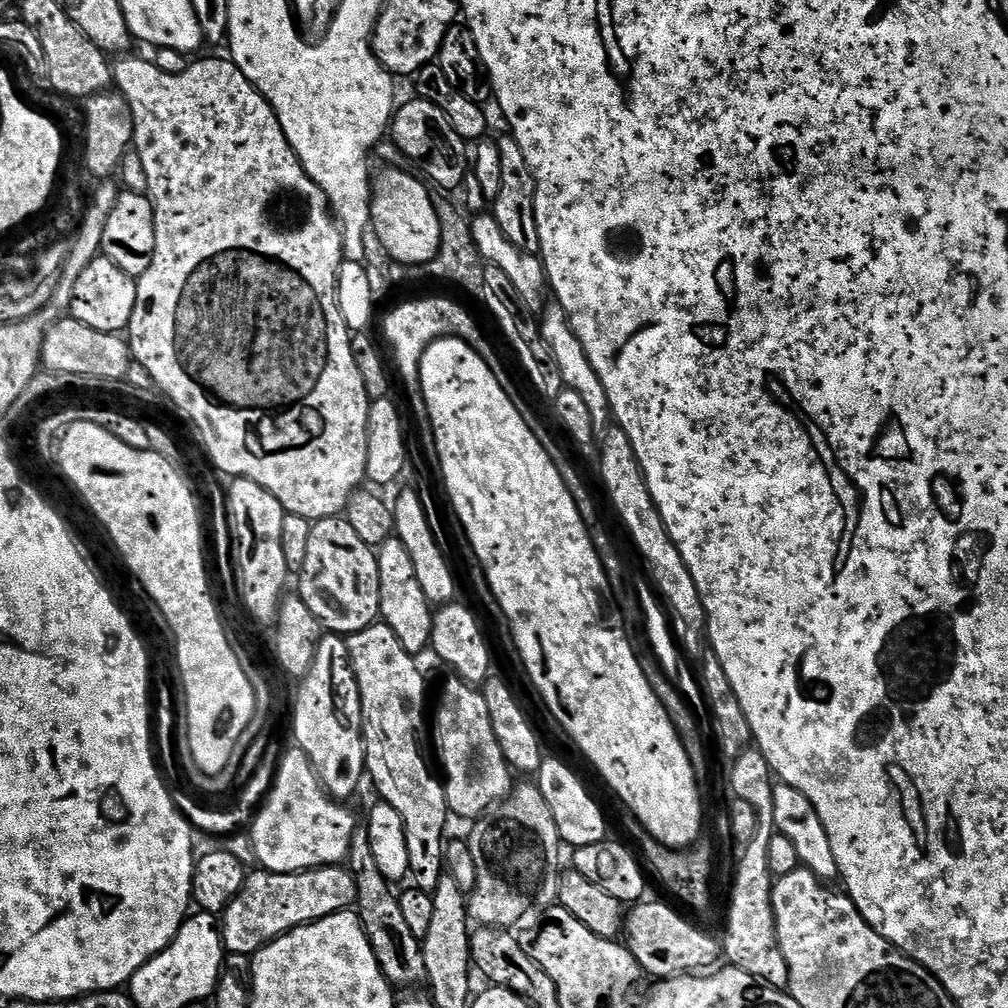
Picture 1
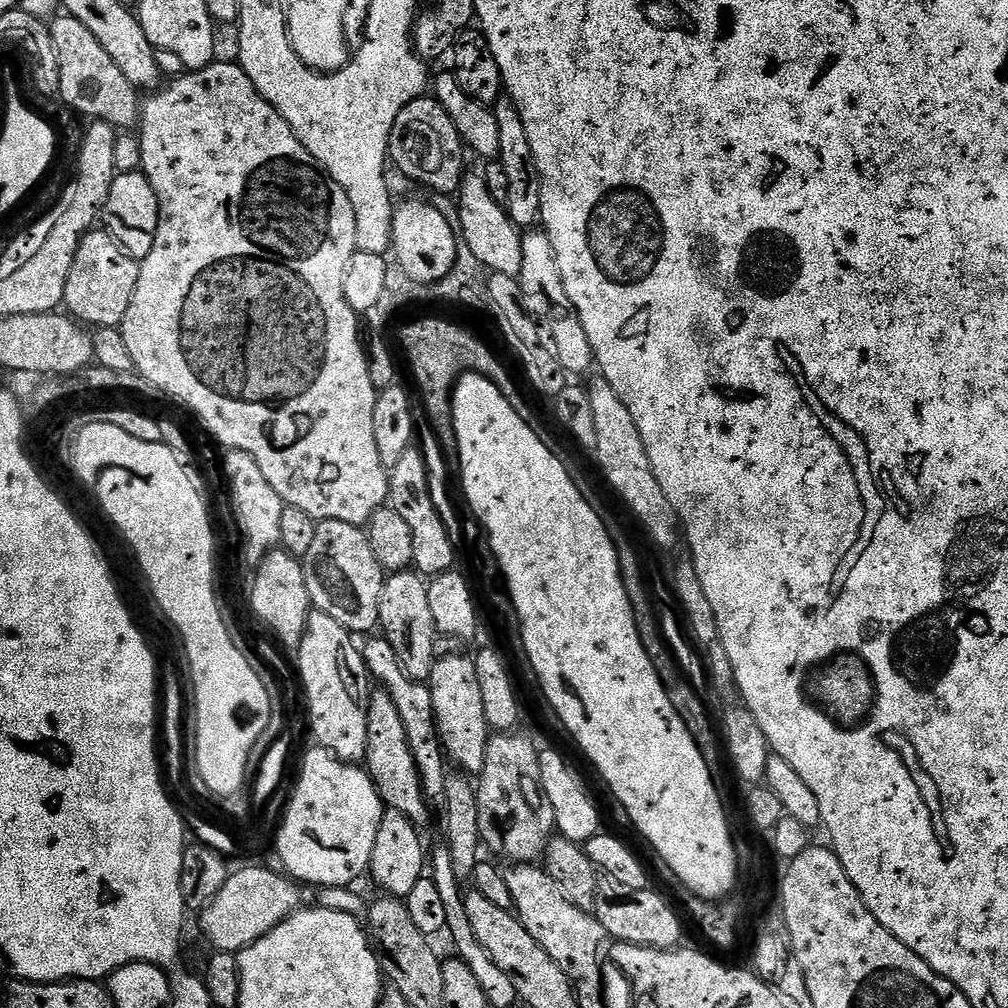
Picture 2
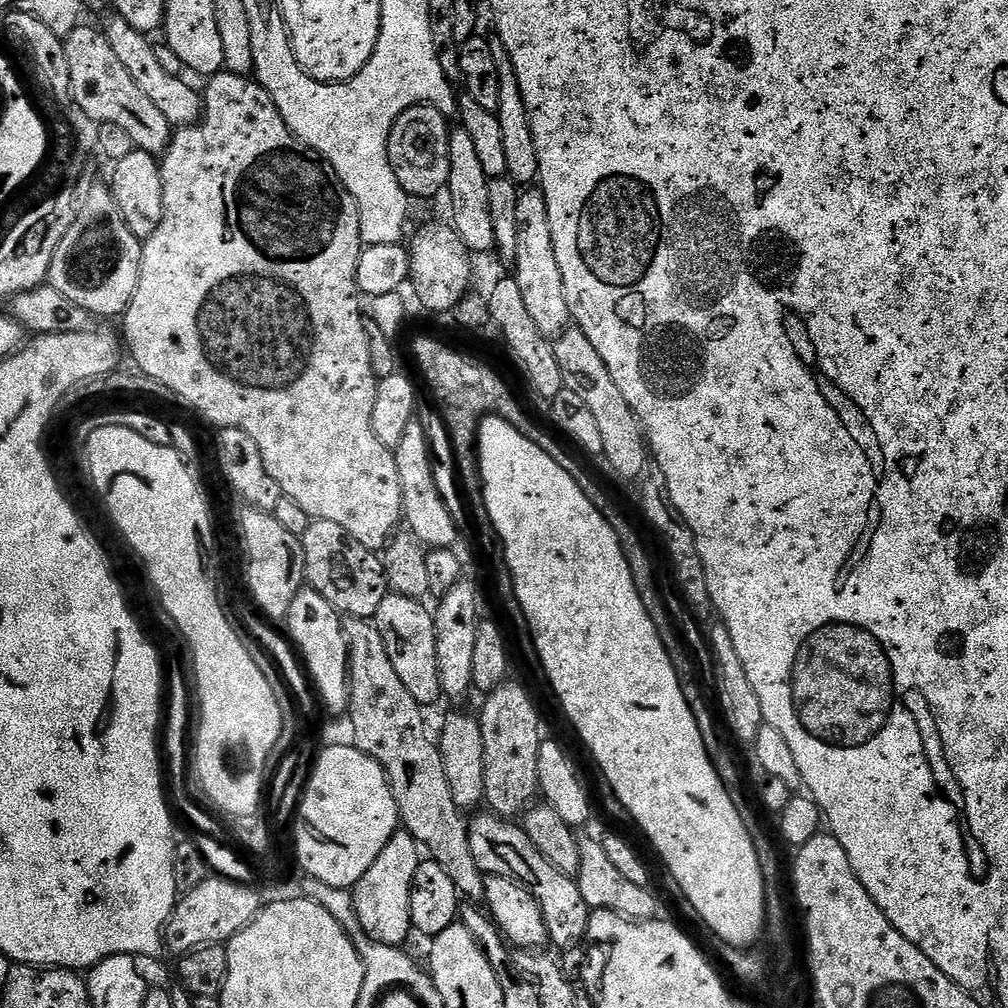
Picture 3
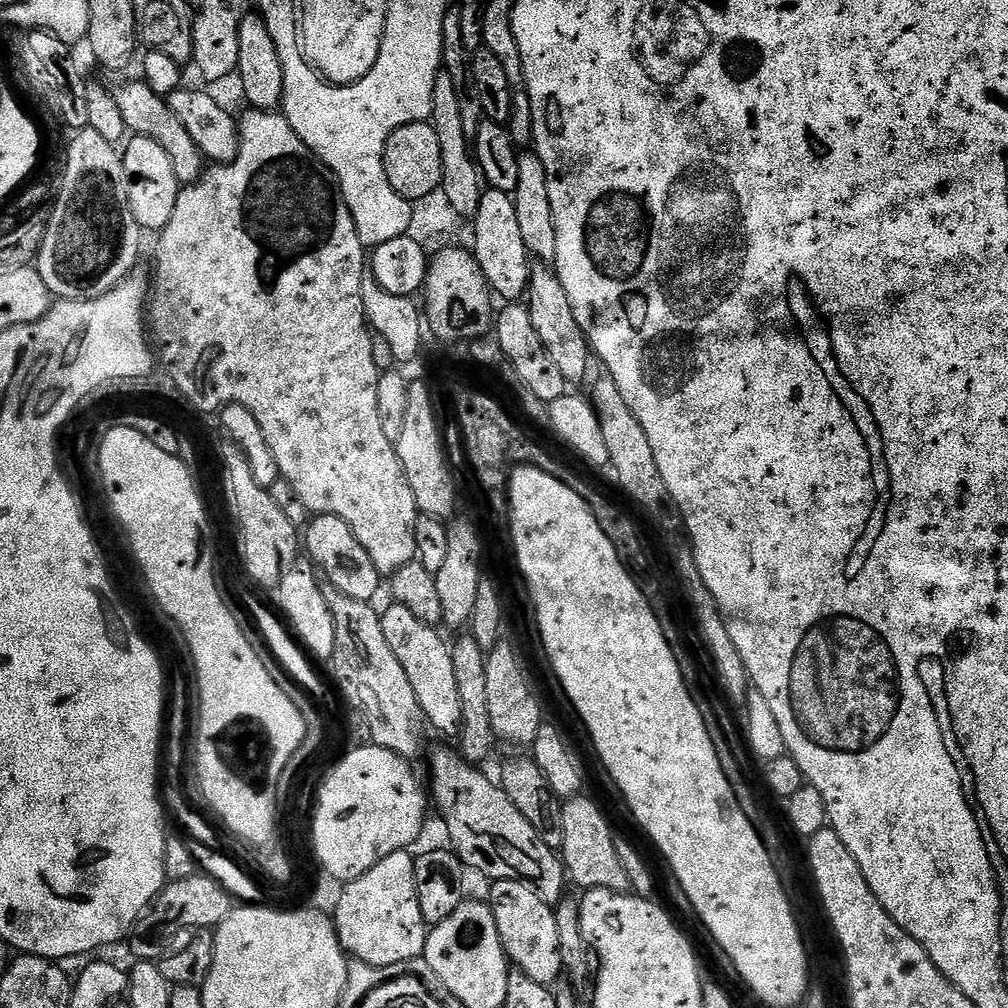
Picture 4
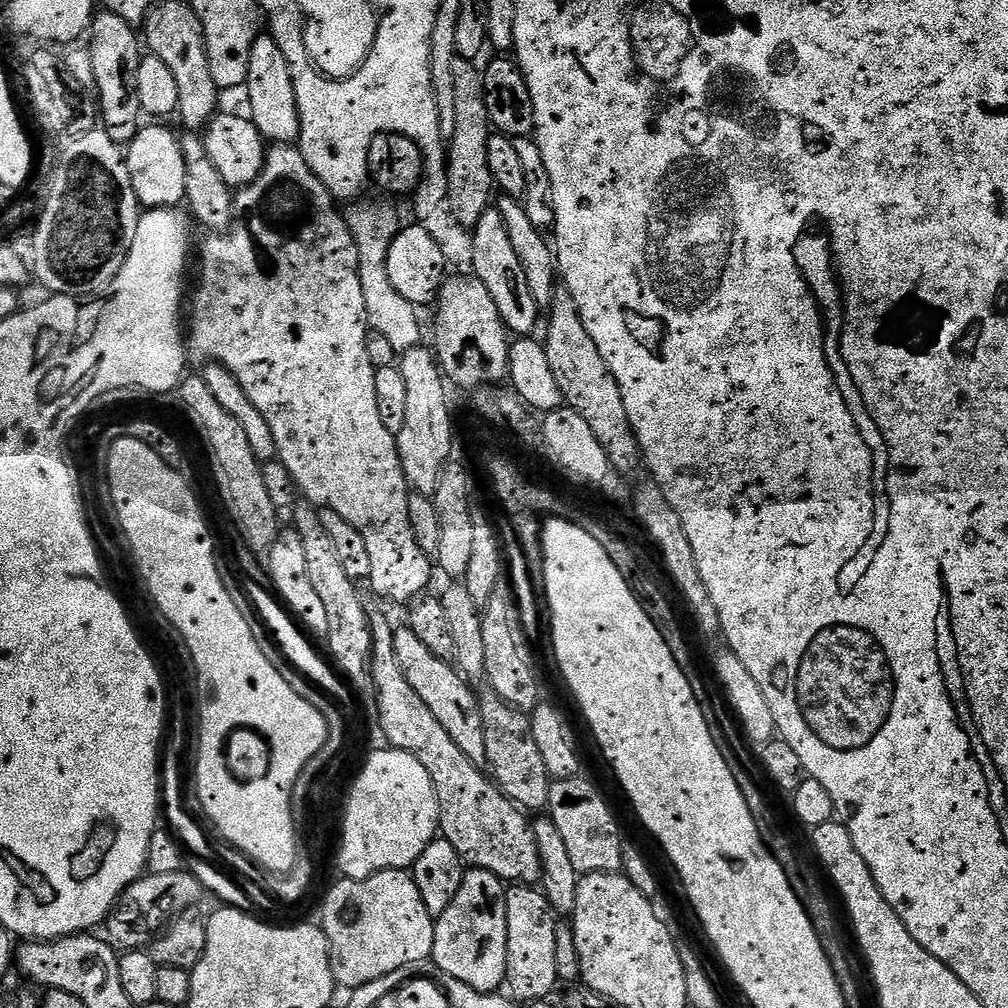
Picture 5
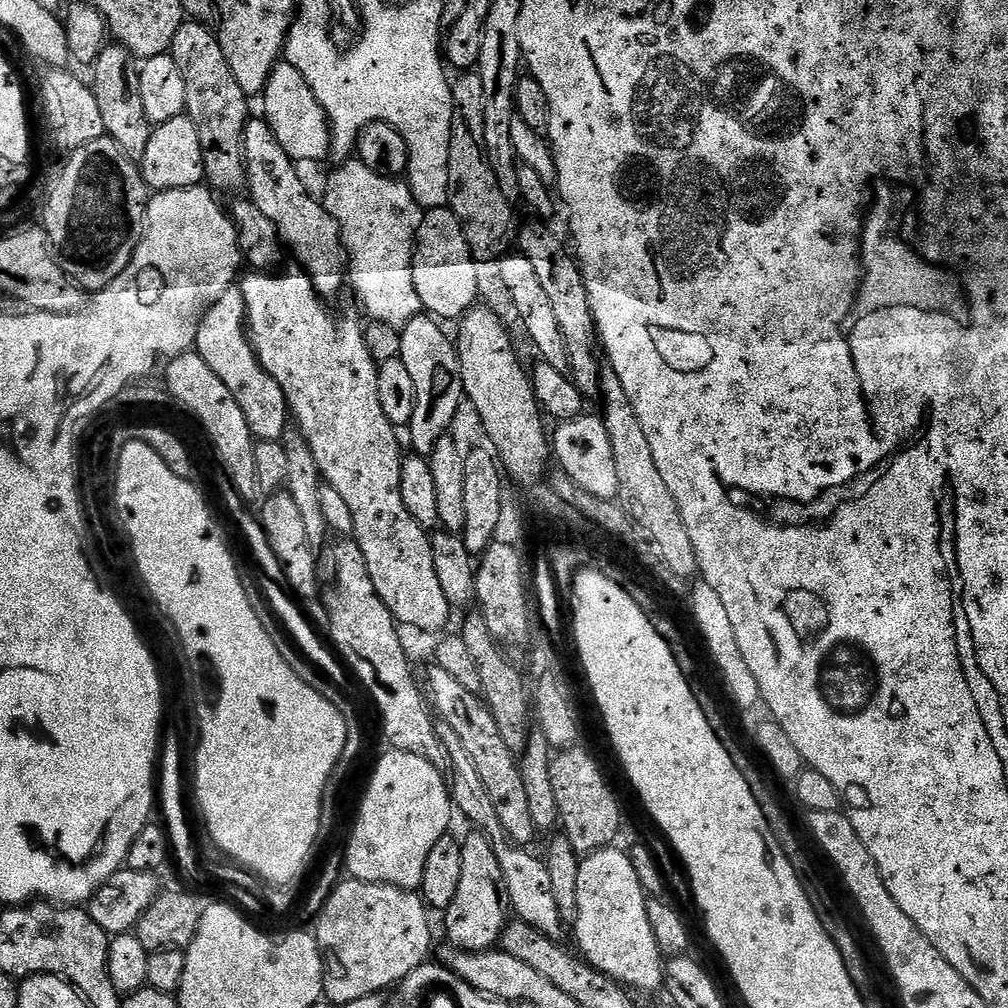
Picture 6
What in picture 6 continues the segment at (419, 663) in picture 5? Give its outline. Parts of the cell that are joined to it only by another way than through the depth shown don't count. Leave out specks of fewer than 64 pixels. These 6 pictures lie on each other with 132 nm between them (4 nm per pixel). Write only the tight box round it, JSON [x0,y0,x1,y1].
[426,663,538,845]

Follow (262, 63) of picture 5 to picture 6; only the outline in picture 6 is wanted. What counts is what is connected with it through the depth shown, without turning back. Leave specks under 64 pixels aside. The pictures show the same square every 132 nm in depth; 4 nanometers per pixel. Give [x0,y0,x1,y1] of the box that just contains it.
[262,63,332,161]

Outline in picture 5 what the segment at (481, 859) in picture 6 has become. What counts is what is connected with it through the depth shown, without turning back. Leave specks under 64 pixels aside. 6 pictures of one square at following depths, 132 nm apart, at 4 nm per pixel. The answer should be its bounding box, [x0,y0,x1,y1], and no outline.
[431,867,506,993]

